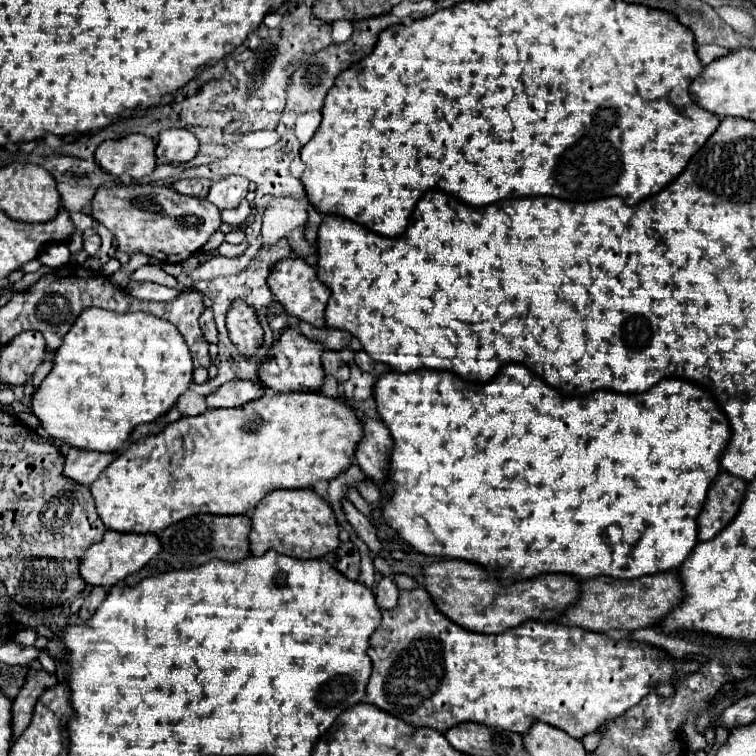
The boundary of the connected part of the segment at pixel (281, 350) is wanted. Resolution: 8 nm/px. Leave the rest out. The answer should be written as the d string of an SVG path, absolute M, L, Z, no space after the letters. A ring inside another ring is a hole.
M284 328L278 340L268 350L268 354L264 356L264 360L260 362L260 370L258 370L260 382L266 388L272 388L274 392L310 392L310 390L316 392L320 390L324 384L324 368L320 362L320 356L324 350L312 348L312 346L320 346L320 342L312 342L304 338L304 334L300 334L296 328ZM284 358L288 360L286 368L284 368Z

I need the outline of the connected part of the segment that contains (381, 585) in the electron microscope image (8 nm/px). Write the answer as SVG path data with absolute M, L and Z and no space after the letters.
M384 576L384 578L378 582L374 594L376 594L376 602L378 602L380 608L394 608L396 602L398 602L398 586L396 586L396 582L394 582L392 578L388 578L388 576Z

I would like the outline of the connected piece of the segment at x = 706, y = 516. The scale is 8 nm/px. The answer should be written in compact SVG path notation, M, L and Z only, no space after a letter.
M720 472L706 496L698 522L698 540L714 538L736 516L746 494L746 482L728 472Z

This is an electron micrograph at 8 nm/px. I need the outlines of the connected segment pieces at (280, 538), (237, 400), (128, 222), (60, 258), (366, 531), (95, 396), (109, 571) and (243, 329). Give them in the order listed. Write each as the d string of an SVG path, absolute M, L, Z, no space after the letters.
M310 488L296 490L274 490L266 494L250 514L252 530L248 534L250 554L262 556L268 550L276 550L292 558L322 558L324 554L338 548L338 522L332 508Z
M236 380L222 384L206 398L208 408L238 408L262 396L262 384L252 380Z
M100 186L92 200L92 216L104 224L116 238L118 250L126 254L142 252L158 258L160 262L178 264L200 250L214 232L218 232L222 220L220 210L206 198L184 196L170 186Z
M56 244L56 246L48 246L46 250L40 252L38 260L50 268L60 268L66 266L70 262L70 250L66 244Z
M344 498L344 514L346 514L346 520L350 522L350 526L356 530L358 538L368 544L370 552L378 554L378 552L380 552L380 542L378 542L378 538L376 538L374 526L370 524L370 520L368 520L362 512L358 512L358 510L354 508L354 504L352 504L348 498Z
M86 308L78 320L74 322L74 326L70 328L70 332L64 336L62 346L56 350L56 358L54 358L54 366L50 370L50 374L42 380L42 384L38 386L38 390L32 396L32 414L40 420L42 428L46 430L46 434L52 440L60 440L72 448L78 450L96 450L96 452L118 452L122 448L122 444L126 442L126 438L130 436L130 432L144 422L152 422L158 416L166 414L176 400L188 390L190 382L192 382L192 358L190 358L190 350L182 338L182 334L176 330L174 324L170 324L168 320L156 318L152 314L144 314L144 312L134 312L134 314L118 314L118 312L106 312L102 308Z
M114 530L104 532L104 540L92 544L80 560L80 576L90 586L112 588L126 576L138 572L160 552L160 538L154 534L120 534Z
M236 300L226 316L226 324L230 330L230 340L238 346L240 354L252 356L262 344L262 328L256 320L256 314L242 300Z

